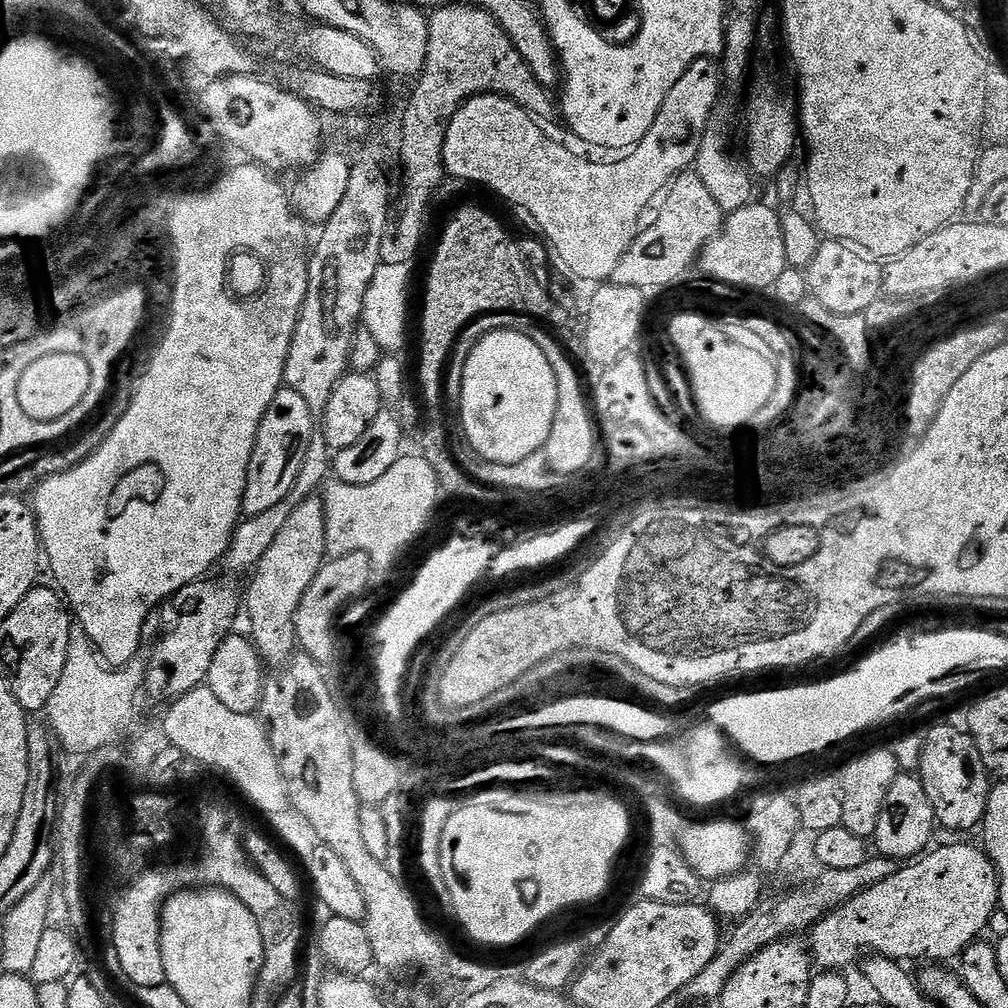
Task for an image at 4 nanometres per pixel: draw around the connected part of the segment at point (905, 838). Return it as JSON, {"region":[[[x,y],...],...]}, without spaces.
{"region":[[[908,770],[901,771],[886,793],[886,802],[882,802],[882,815],[878,818],[878,830],[874,837],[875,851],[897,862],[915,861],[929,851],[936,826],[934,806],[930,806],[930,798],[926,798],[919,775]]]}

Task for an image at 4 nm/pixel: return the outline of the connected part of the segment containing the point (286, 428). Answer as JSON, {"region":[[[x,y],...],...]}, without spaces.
{"region":[[[281,386],[278,394],[274,394],[274,402],[270,402],[270,410],[262,418],[258,426],[258,438],[254,442],[254,450],[250,454],[250,470],[246,478],[244,491],[245,517],[251,518],[266,510],[278,506],[286,494],[298,482],[298,470],[302,470],[302,458],[306,458],[306,450],[312,441],[312,433],[317,431],[317,417],[306,406],[299,394],[287,386]]]}

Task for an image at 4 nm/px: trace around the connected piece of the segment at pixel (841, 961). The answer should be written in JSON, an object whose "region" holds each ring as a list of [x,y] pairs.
{"region":[[[969,842],[929,851],[915,862],[897,867],[896,873],[890,878],[852,896],[829,916],[823,916],[810,930],[810,955],[813,961],[824,970],[844,970],[847,964],[861,959],[860,948],[869,948],[869,953],[886,960],[901,962],[924,959],[928,959],[924,960],[928,962],[948,962],[944,960],[960,958],[969,946],[985,935],[991,916],[1000,902],[1000,878],[996,874],[996,865],[987,852],[977,845],[976,849],[974,844]]]}

